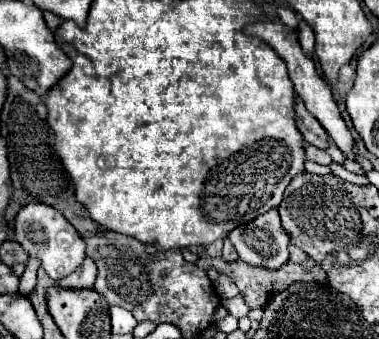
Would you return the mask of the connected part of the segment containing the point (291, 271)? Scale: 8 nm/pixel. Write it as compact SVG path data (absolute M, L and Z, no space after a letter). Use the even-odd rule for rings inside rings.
M200 258L196 266L206 272L210 268L216 268L218 272L226 274L238 286L250 310L266 306L272 300L272 296L286 290L294 282L314 280L312 274L300 268L298 264L284 264L280 270L268 270L268 268L252 268L242 260L226 262L224 258Z

